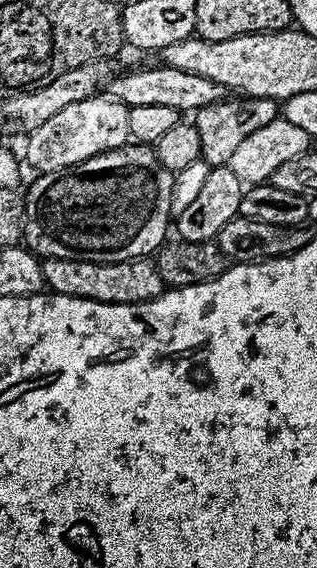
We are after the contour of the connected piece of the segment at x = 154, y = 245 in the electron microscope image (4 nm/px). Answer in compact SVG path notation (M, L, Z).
M126 143L117 149L112 149L106 153L95 155L78 165L72 165L70 169L55 171L54 173L43 173L34 176L34 181L29 185L29 193L24 194L25 198L25 231L23 241L38 258L54 257L55 259L75 259L76 261L94 261L95 263L119 263L120 261L130 261L136 257L148 258L156 254L162 245L166 244L167 236L165 232L170 232L171 218L171 191L173 190L174 174L167 167L163 167L157 158L156 148L140 143Z

